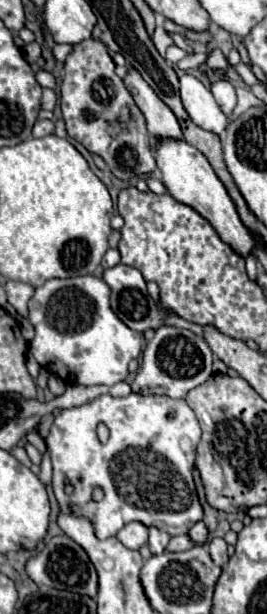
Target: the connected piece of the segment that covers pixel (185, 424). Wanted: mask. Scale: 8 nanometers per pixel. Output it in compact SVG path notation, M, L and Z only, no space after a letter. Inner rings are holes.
M131 392L125 398L115 396L99 396L83 406L61 410L61 414L53 420L49 436L45 438L47 450L51 454L53 464L53 492L57 496L59 508L67 508L67 504L75 504L75 512L79 516L87 516L95 528L95 536L101 540L115 536L127 522L143 522L145 526L155 526L169 536L187 534L187 530L201 520L203 510L197 498L195 482L191 476L191 468L195 466L195 446L201 438L201 428L193 410L185 400L171 400L169 396L143 396ZM175 410L175 418L167 418L167 412ZM105 424L109 428L109 440L103 444L97 438L97 426ZM69 478L75 492L67 496L63 492L63 484ZM103 488L103 498L93 500L93 490Z

